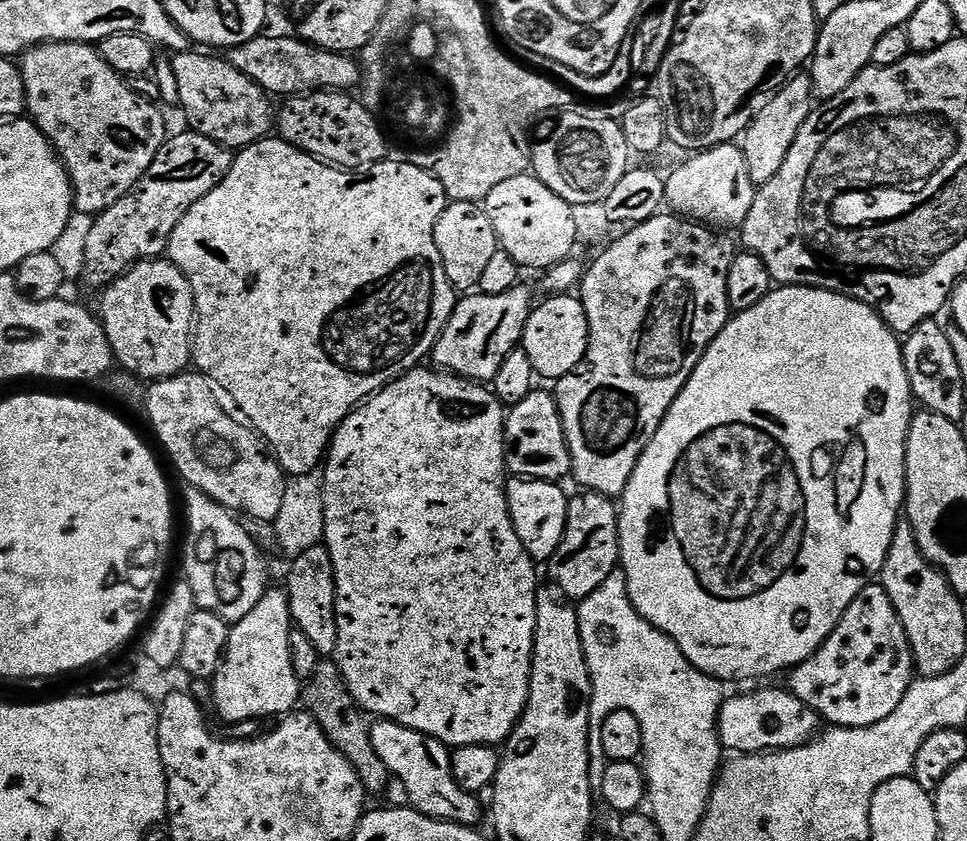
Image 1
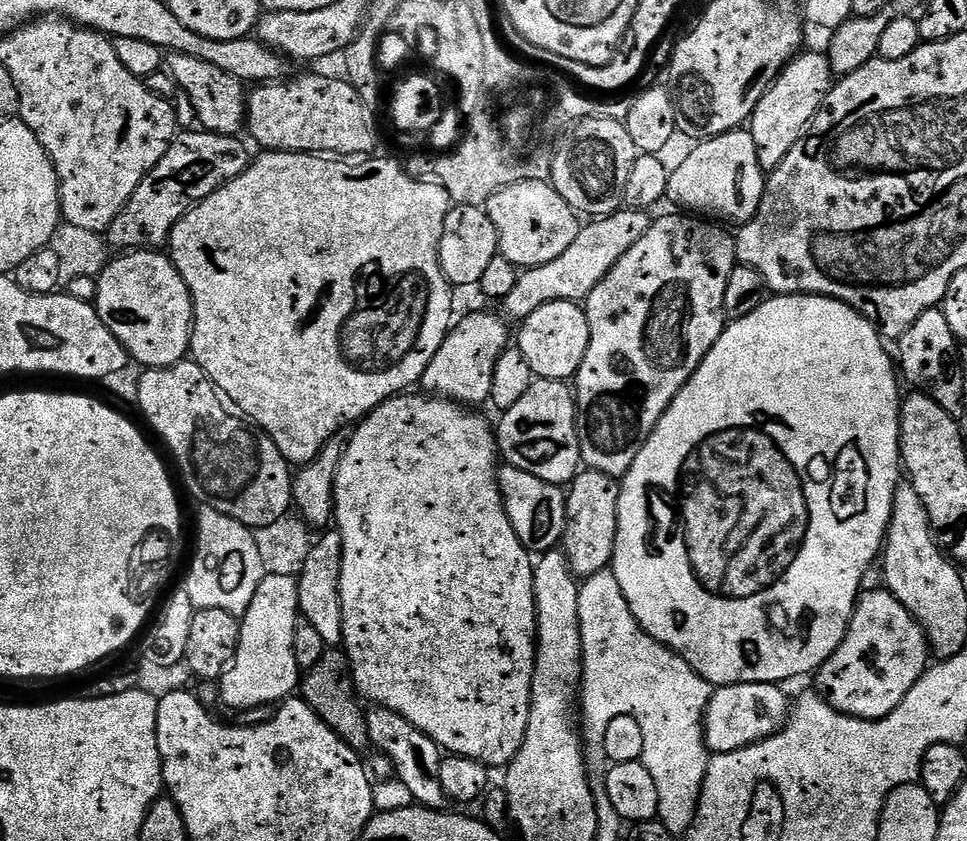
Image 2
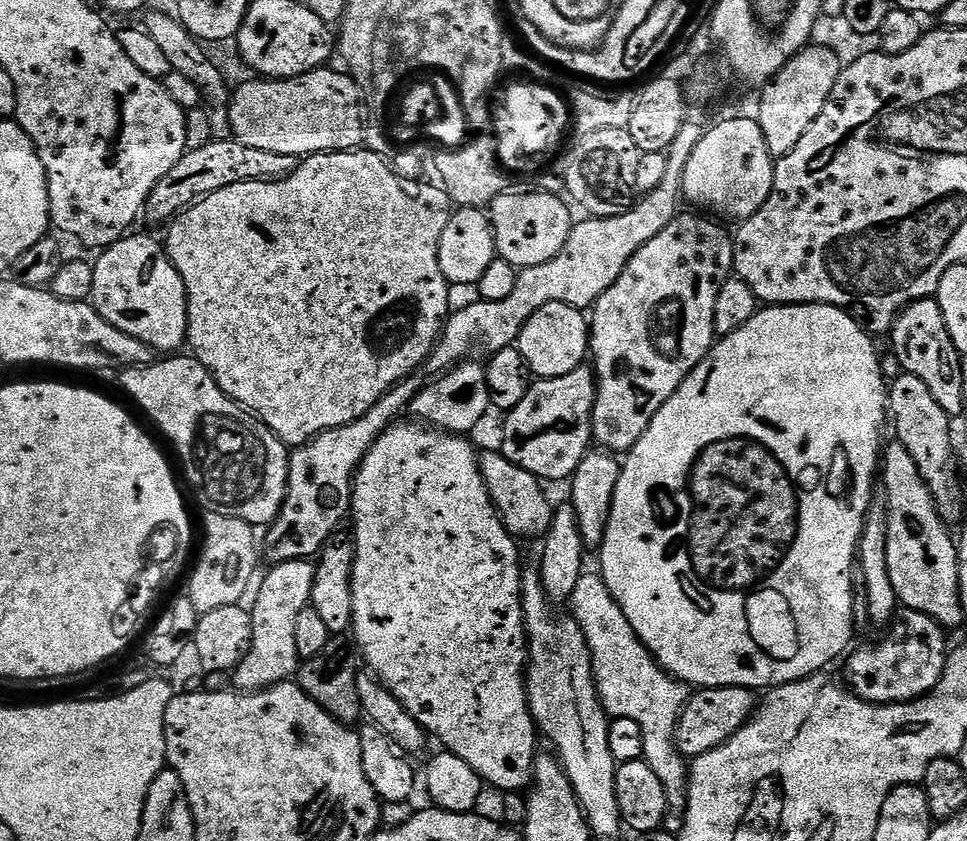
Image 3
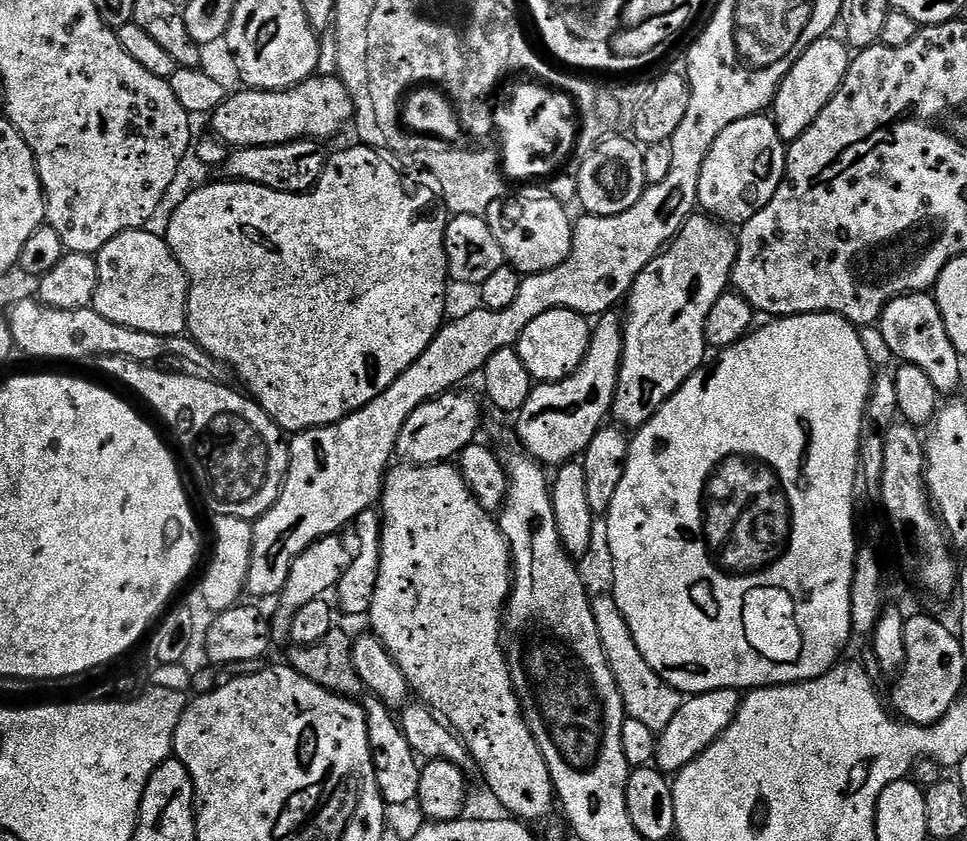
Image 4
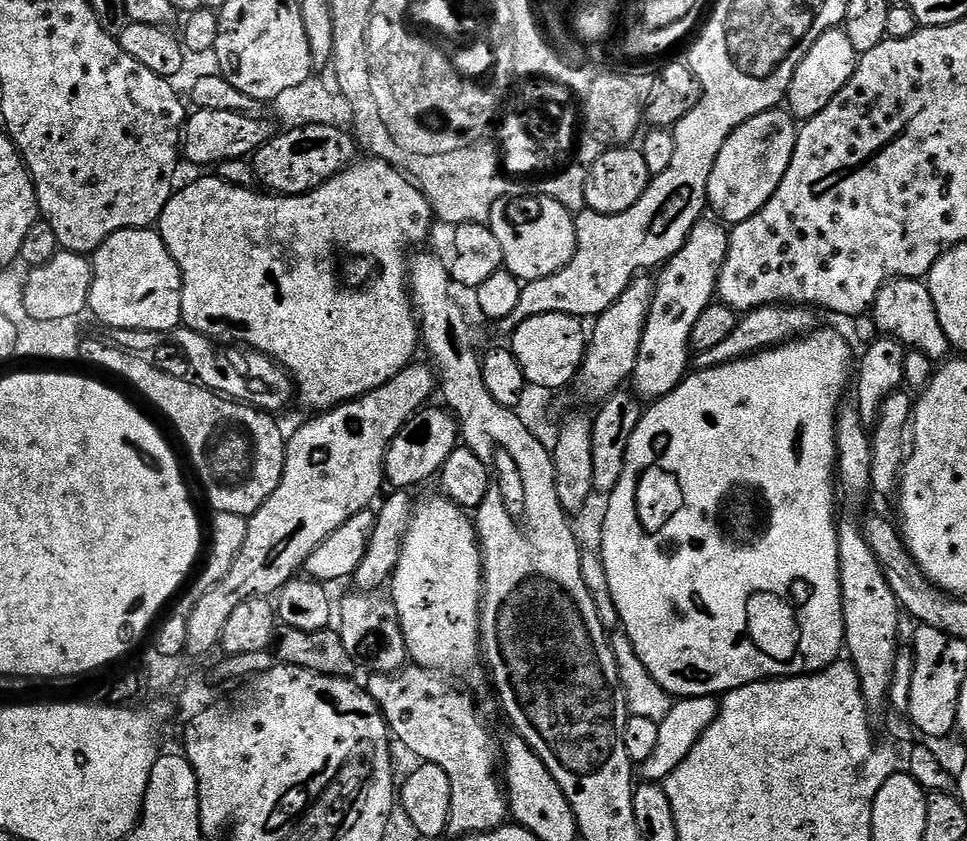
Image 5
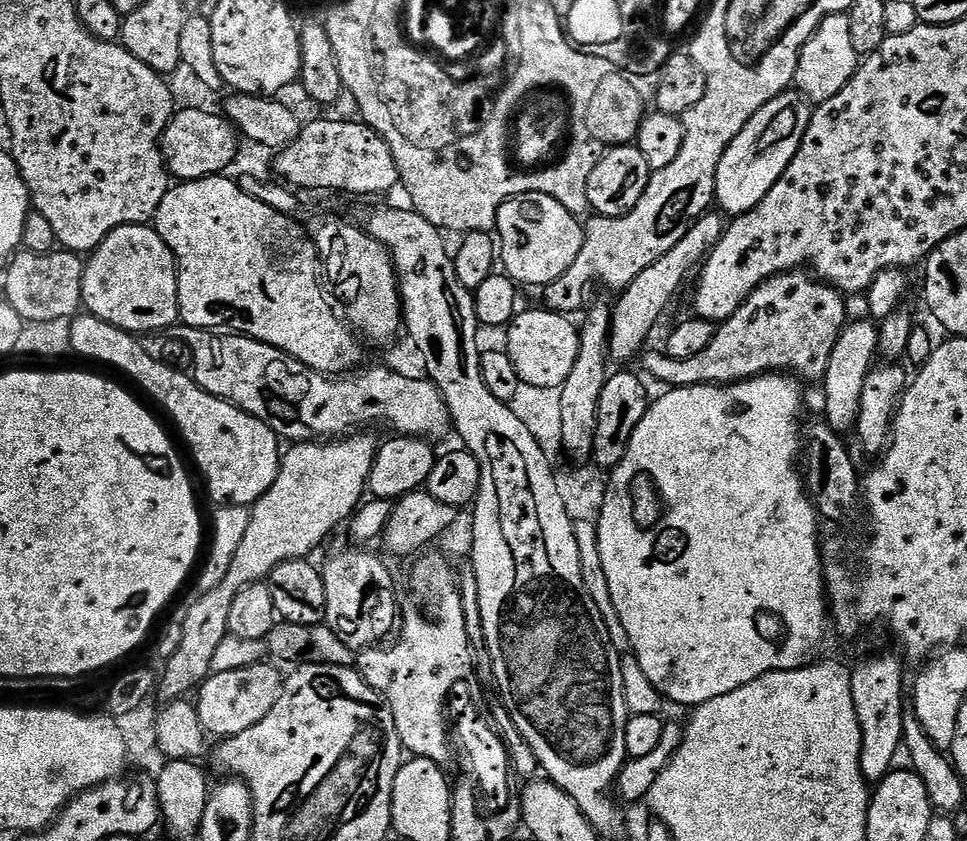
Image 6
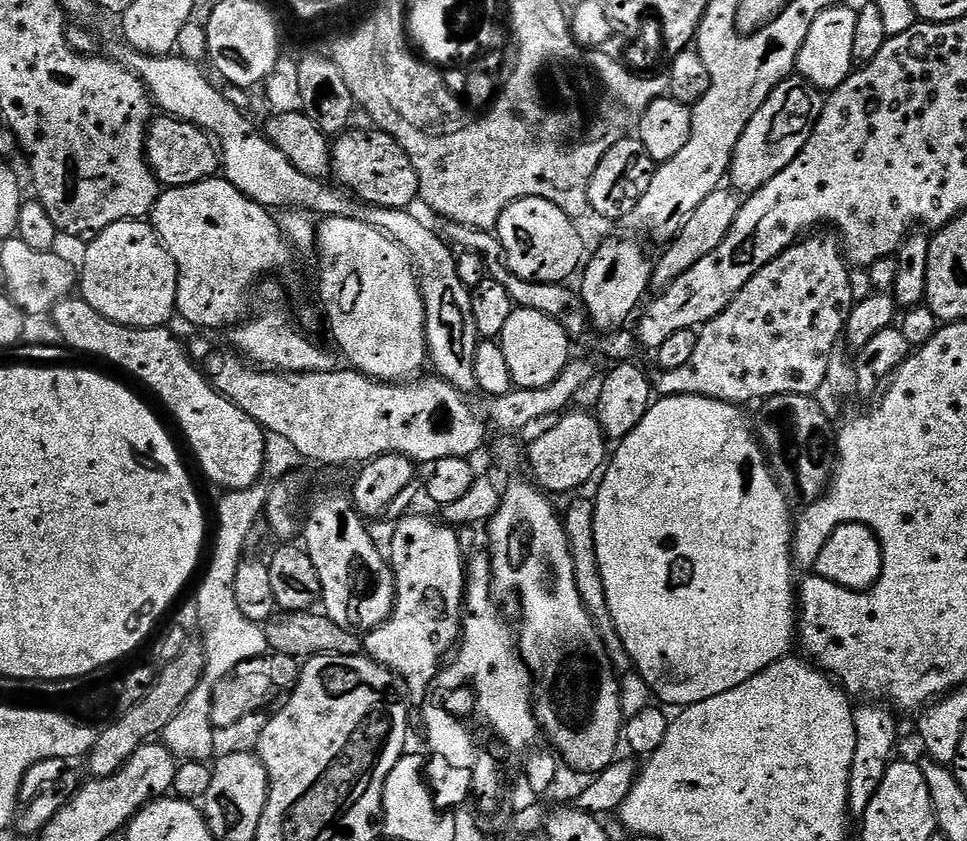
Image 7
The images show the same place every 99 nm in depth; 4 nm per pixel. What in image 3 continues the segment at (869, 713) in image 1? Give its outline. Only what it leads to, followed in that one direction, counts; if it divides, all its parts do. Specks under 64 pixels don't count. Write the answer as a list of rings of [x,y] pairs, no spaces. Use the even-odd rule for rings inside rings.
[[[905,611],[903,616],[887,629],[888,637],[881,644],[868,644],[847,657],[847,687],[869,704],[903,704],[919,700],[938,686],[948,665],[950,647],[940,623],[921,612]]]

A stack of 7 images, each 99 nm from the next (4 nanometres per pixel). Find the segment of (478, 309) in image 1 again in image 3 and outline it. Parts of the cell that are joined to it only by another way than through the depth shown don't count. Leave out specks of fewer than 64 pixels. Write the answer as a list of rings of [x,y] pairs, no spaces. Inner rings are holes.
[[[461,362],[449,368],[432,384],[425,383],[413,398],[410,412],[417,421],[449,434],[472,434],[484,420],[484,415],[492,408],[490,386],[486,386],[486,367],[483,363]]]

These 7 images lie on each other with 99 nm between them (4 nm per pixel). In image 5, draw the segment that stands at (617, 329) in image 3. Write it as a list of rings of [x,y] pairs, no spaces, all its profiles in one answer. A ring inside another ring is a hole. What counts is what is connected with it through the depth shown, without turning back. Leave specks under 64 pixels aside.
[[[701,218],[693,226],[682,250],[669,258],[667,264],[659,269],[660,277],[655,277],[650,314],[646,318],[638,362],[630,377],[631,387],[641,401],[661,400],[680,385],[689,371],[690,330],[694,330],[694,322],[698,322],[702,310],[713,303],[716,280],[728,256],[729,229],[719,219],[708,219]]]

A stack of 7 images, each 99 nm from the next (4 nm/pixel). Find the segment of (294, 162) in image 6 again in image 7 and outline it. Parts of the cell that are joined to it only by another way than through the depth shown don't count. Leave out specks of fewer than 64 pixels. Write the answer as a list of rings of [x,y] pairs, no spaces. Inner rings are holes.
[[[379,130],[352,131],[341,132],[331,145],[331,175],[337,176],[341,180],[339,183],[349,193],[359,197],[365,205],[377,208],[411,209],[412,203],[417,203],[420,183],[418,182],[418,170],[414,170],[414,162],[410,162],[406,150],[402,150],[402,146],[398,146],[394,138],[390,138]]]

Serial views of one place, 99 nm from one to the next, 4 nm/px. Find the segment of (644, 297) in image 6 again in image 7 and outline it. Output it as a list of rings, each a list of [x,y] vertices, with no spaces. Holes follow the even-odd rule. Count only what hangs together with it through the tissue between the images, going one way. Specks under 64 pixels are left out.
[[[724,186],[716,188],[714,194],[710,194],[710,198],[704,199],[699,204],[698,210],[694,210],[694,214],[690,214],[690,218],[682,226],[679,234],[665,247],[668,249],[661,254],[660,261],[658,259],[655,261],[651,287],[656,290],[667,288],[679,276],[686,274],[686,270],[690,270],[690,266],[694,266],[694,262],[702,262],[702,258],[706,258],[706,254],[714,254],[714,250],[718,250],[722,238],[726,238],[730,226],[734,226],[734,218],[738,218],[741,203],[741,197],[735,191]]]

